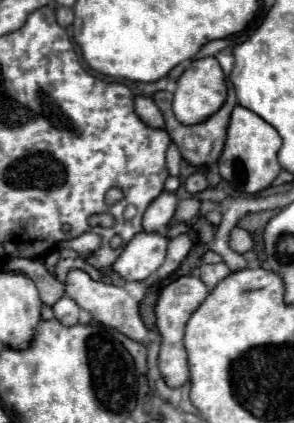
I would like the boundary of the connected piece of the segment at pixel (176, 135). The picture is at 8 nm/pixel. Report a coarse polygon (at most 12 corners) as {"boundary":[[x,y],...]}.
{"boundary":[[234,88],[210,118],[182,124],[168,90],[154,102],[182,158],[212,168],[222,156],[226,126],[236,106]]}

